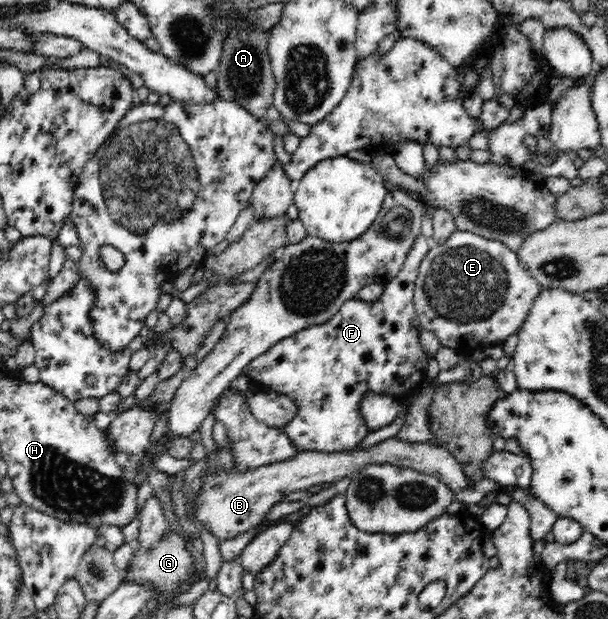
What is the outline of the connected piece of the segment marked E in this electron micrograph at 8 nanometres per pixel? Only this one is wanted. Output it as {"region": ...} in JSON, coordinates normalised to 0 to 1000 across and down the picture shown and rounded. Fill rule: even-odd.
{"region":[[[748,372],[725,396],[709,401],[694,418],[683,452],[681,498],[691,528],[711,535],[729,559],[745,564],[768,559],[778,565],[827,554],[834,544],[852,538],[890,468],[891,462],[857,428],[849,407],[832,396],[791,383],[775,372]]]}

